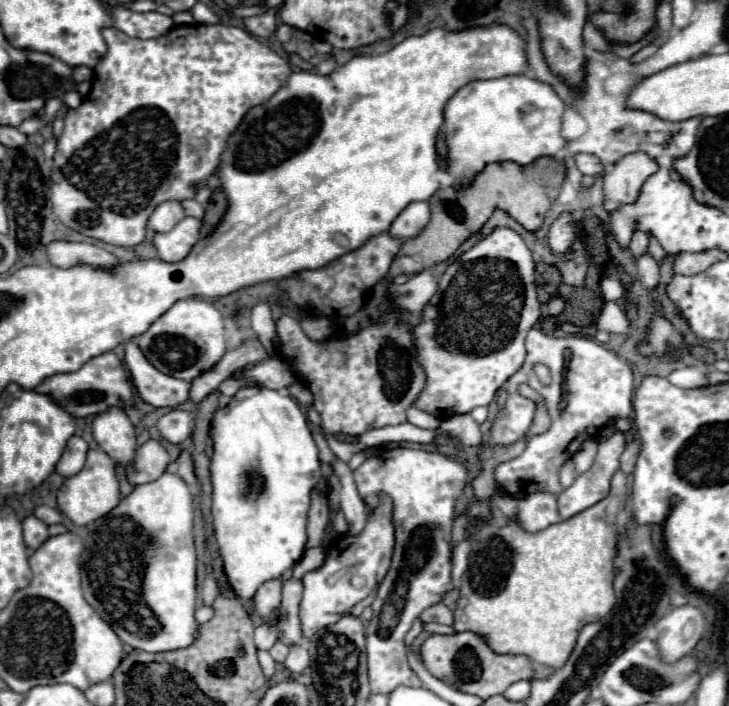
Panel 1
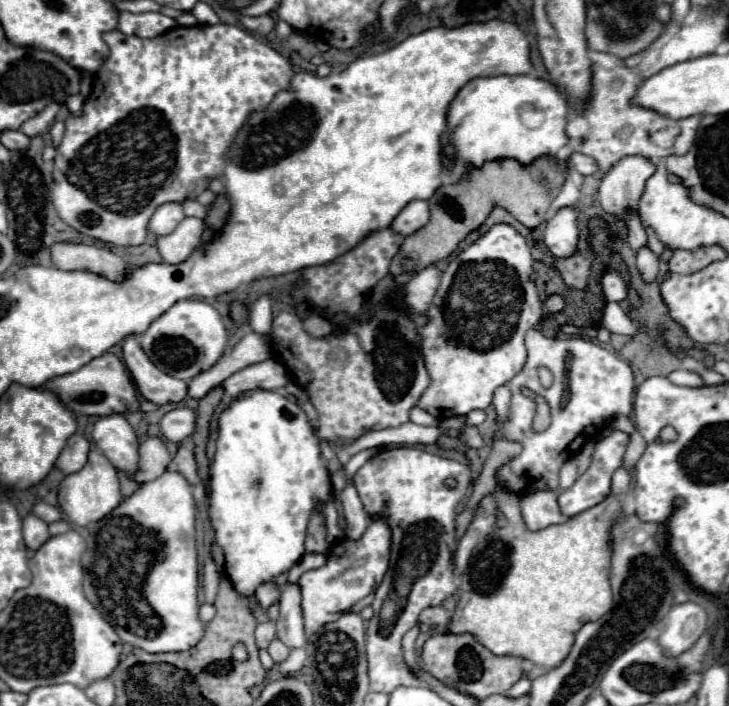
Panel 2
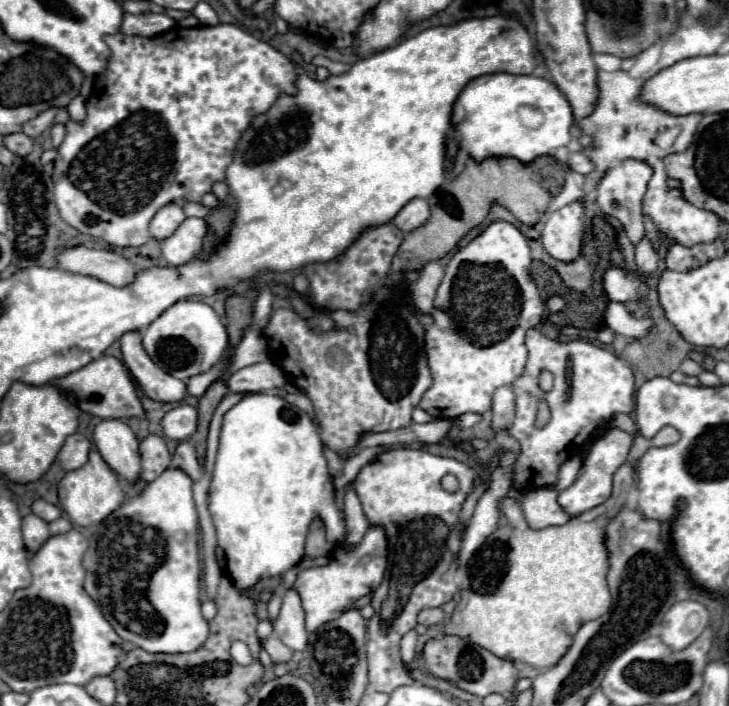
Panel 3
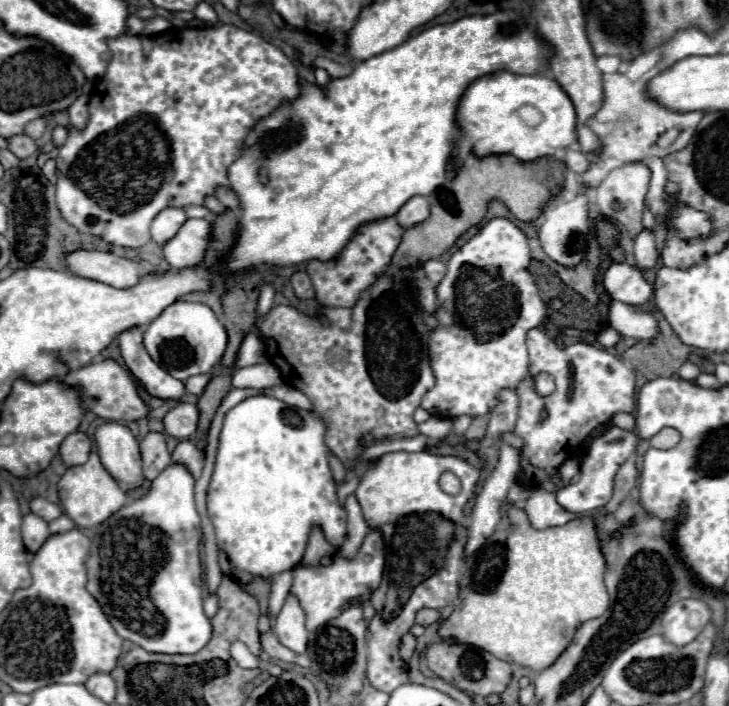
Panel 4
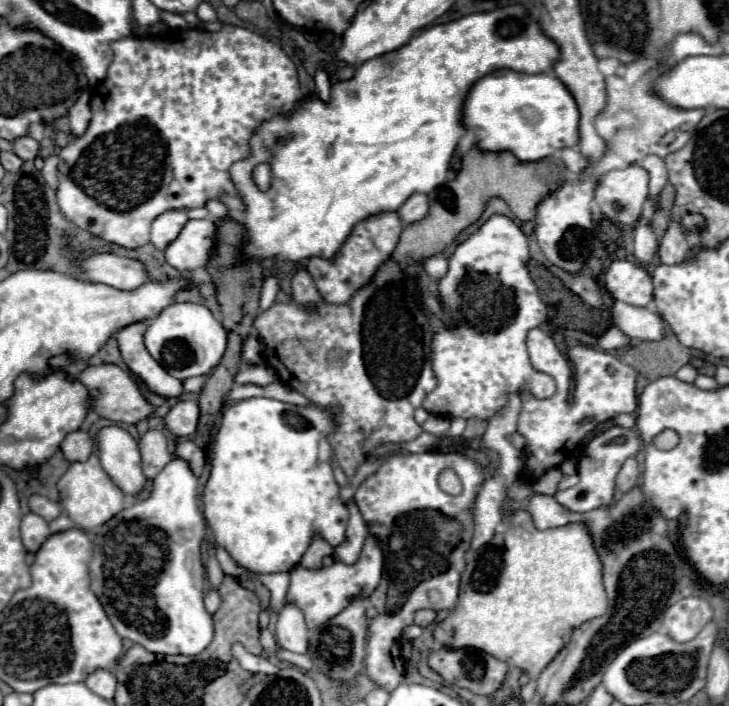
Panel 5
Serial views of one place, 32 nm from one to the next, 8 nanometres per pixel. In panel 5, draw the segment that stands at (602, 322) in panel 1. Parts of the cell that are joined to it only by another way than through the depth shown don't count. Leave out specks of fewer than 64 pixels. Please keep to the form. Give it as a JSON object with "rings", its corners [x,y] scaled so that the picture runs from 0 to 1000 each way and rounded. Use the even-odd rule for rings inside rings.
{"rings":[[[842,428],[840,459],[861,479],[905,482],[911,476],[908,450],[892,436],[875,436],[856,428]]]}

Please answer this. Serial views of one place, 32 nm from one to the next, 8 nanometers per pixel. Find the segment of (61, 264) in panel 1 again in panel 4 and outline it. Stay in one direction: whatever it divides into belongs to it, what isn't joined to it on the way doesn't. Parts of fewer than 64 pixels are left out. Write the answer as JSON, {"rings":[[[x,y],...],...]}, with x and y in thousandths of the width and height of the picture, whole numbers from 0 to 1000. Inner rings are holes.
{"rings":[[[104,354],[88,363],[88,377],[115,394],[126,394],[156,408],[178,408],[192,397],[189,374],[154,357]]]}

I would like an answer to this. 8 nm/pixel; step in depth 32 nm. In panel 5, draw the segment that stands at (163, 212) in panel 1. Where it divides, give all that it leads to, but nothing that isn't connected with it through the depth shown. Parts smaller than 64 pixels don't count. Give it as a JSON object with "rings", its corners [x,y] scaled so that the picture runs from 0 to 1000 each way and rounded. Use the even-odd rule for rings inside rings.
{"rings":[[[230,297],[222,300],[211,314],[209,314],[209,346],[217,354],[225,354],[250,326],[255,317],[258,306],[255,297]]]}

